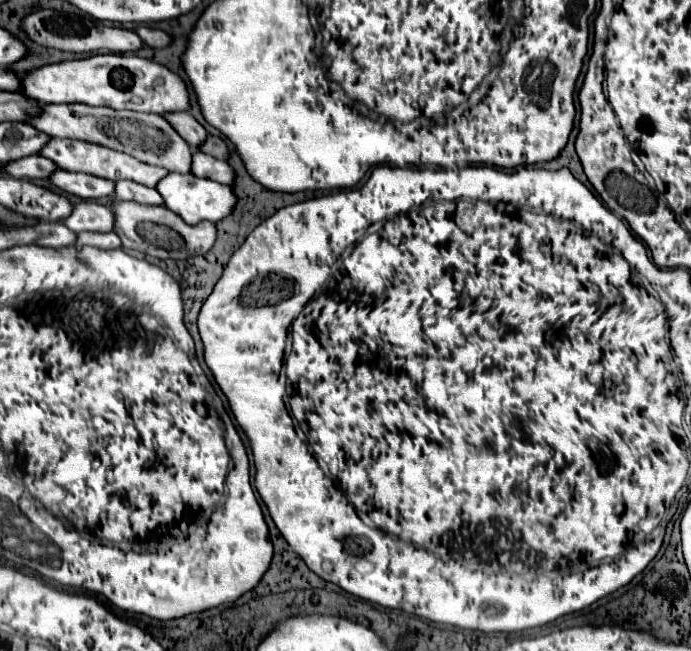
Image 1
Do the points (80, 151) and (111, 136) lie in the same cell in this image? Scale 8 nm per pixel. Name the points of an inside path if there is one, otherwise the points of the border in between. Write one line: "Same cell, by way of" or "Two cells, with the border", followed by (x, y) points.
Two cells, with the border (51, 138), (76, 139), (100, 144), (100, 146), (107, 146), (112, 150), (125, 152), (146, 164), (165, 168), (169, 173)

